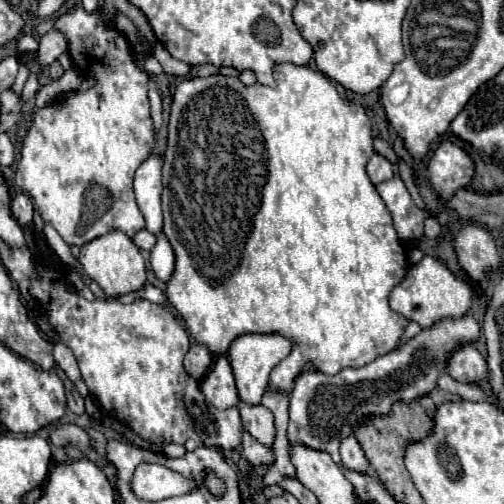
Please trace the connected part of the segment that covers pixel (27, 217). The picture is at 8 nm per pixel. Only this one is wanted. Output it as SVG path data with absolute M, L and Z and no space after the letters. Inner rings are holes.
M19 191L13 197L13 201L11 201L11 213L13 213L13 217L17 219L17 223L21 227L31 225L31 219L33 219L33 203L31 203L29 195L25 195L25 193Z

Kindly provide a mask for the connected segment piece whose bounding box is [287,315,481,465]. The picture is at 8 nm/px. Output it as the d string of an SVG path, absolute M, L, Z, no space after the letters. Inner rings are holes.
M463 315L459 319L447 317L447 319L439 319L435 325L427 327L427 329L421 329L421 333L411 337L405 345L401 345L401 347L397 347L397 349L393 349L393 351L389 351L385 355L379 355L375 361L371 361L365 367L341 369L335 375L325 375L325 373L315 371L315 369L303 371L297 377L295 387L293 387L291 395L289 395L289 429L287 429L287 437L289 437L291 447L299 443L299 445L305 445L305 447L315 449L315 451L325 451L339 465L341 463L341 457L339 457L339 443L341 441L339 441L339 437L345 439L345 437L353 435L355 427L369 421L371 417L387 415L391 411L391 405L397 403L397 401L413 403L419 397L429 395L437 387L439 375L445 373L445 367L447 367L451 355L461 345L475 343L479 339L479 335L481 335L481 327L479 327L475 317L471 317L471 315Z

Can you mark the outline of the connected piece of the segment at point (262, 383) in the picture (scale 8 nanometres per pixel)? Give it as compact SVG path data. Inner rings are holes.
M241 335L233 341L233 345L229 349L229 361L231 361L231 367L233 367L239 399L243 403L259 405L259 401L261 401L261 397L267 389L267 379L269 379L271 369L283 357L287 357L289 351L291 351L291 341L281 337L281 335Z

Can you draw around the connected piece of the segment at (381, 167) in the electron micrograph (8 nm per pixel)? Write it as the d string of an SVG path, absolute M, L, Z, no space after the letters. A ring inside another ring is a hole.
M373 155L371 159L369 159L369 163L367 163L367 175L369 175L369 179L377 185L377 183L383 183L383 181L387 181L387 179L391 179L393 177L393 165L385 159L385 157L381 157L381 155Z

